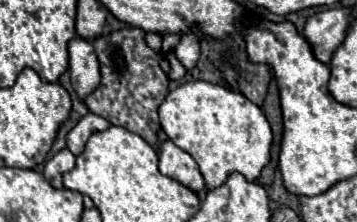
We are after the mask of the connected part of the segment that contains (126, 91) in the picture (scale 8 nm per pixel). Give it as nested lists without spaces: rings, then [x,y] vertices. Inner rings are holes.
[[[126,26],[94,40],[94,50],[100,60],[100,84],[84,98],[86,108],[106,118],[110,124],[124,126],[140,134],[150,146],[158,150],[158,106],[168,94],[168,76],[160,68],[160,56],[146,44],[146,32]]]

